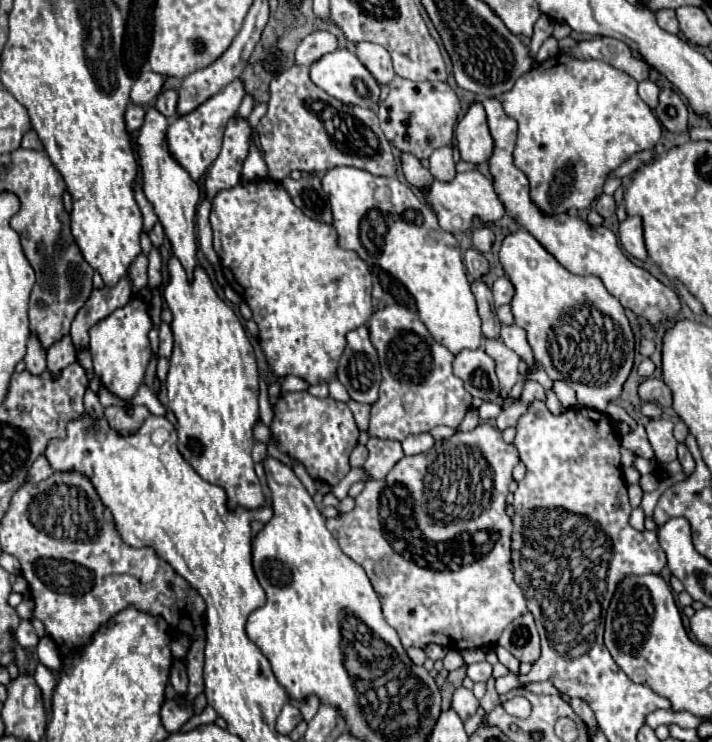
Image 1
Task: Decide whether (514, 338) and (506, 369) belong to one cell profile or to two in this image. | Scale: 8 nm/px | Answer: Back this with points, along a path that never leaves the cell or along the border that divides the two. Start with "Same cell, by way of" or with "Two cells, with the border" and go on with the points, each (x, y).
Two cells, with the border (501, 339), (505, 346), (508, 346), (511, 350), (514, 350), (514, 353), (518, 354), (518, 357), (520, 357), (522, 362)

